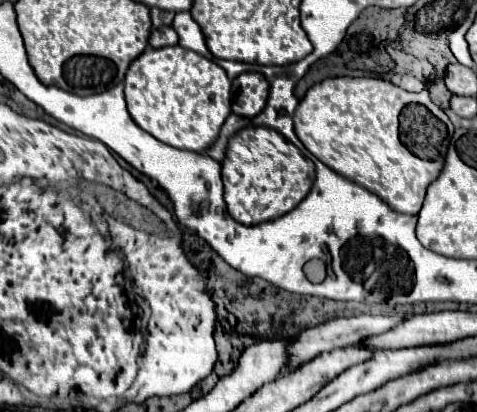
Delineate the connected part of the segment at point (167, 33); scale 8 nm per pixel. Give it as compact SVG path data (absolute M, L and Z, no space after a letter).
M156 28L150 34L150 46L152 48L164 48L164 46L176 46L178 44L178 34L174 28Z

